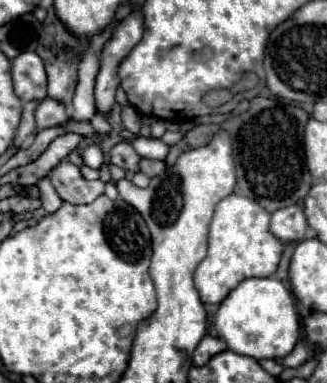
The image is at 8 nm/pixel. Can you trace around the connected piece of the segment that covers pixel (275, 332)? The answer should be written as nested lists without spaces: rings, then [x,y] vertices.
[[[274,276],[242,280],[220,304],[214,326],[232,352],[256,360],[284,358],[300,338],[298,304],[290,288]]]

